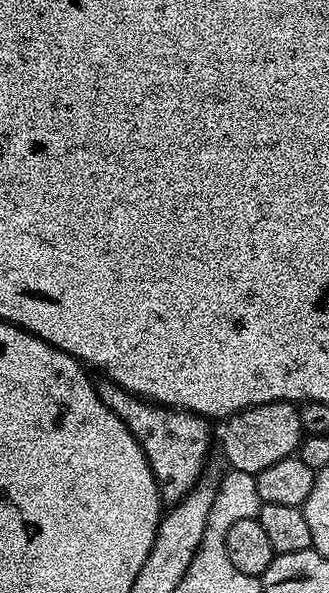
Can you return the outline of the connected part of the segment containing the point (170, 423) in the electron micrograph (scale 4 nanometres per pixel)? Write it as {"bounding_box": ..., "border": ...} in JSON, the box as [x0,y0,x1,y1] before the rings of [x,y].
{"bounding_box":[98,380,214,504],"border":[[[107,380],[101,383],[98,386],[100,399],[128,425],[142,452],[146,452],[146,460],[160,486],[161,499],[165,503],[175,504],[185,498],[201,481],[200,473],[203,472],[204,461],[208,458],[208,445],[214,442],[214,430],[212,434],[208,427],[211,426],[209,419],[188,410],[147,402]]]}

